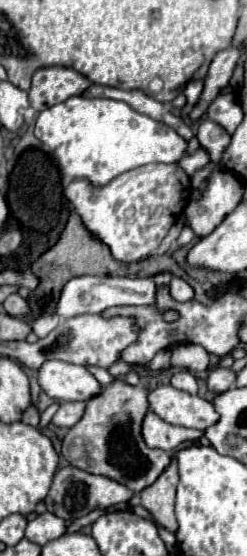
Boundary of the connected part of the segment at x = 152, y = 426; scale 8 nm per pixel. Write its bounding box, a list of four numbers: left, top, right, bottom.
[143,411,203,453]

